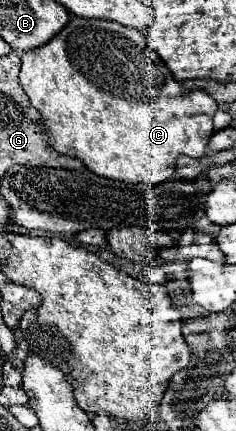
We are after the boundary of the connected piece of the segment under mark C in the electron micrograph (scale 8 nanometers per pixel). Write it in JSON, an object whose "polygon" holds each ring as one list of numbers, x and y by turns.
{"polygon":[[72,16,70,22,62,28,62,32,58,32,50,42,46,42,44,46,32,48,32,50,24,50,22,52,22,70,20,70,20,82,24,92,30,96,30,102,34,104,34,108,38,108,42,112,44,118,44,130,46,136,52,144,54,150,72,156,72,158,80,158,92,172,112,178,112,180,122,180,122,182,134,182,134,184,150,184,156,186,160,182,166,182,172,178,174,174,174,164,176,158,180,154,188,154,192,158,202,158,206,154,206,146,208,140,214,132,212,128,212,116,218,110,216,100,200,88,192,88,188,92,184,92,182,82,174,80,170,76,170,70,166,68,166,64,160,60,160,56,146,44,146,38,142,32,138,32,136,28,128,28,122,26,118,22,110,22,110,20,88,20,88,18,80,18,80,16]]}

